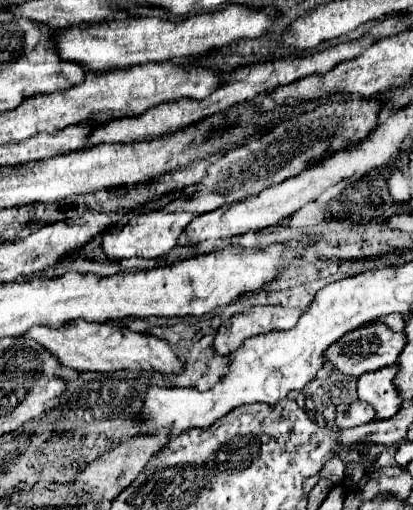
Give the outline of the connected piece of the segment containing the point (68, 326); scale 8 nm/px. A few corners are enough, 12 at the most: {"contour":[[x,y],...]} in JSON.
{"contour":[[82,319],[24,333],[74,371],[178,373],[168,341]]}

